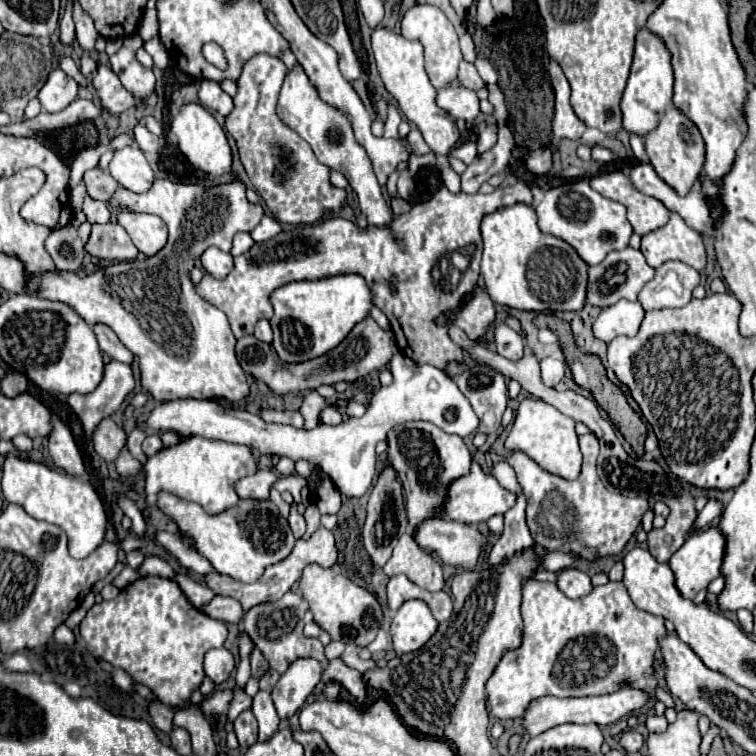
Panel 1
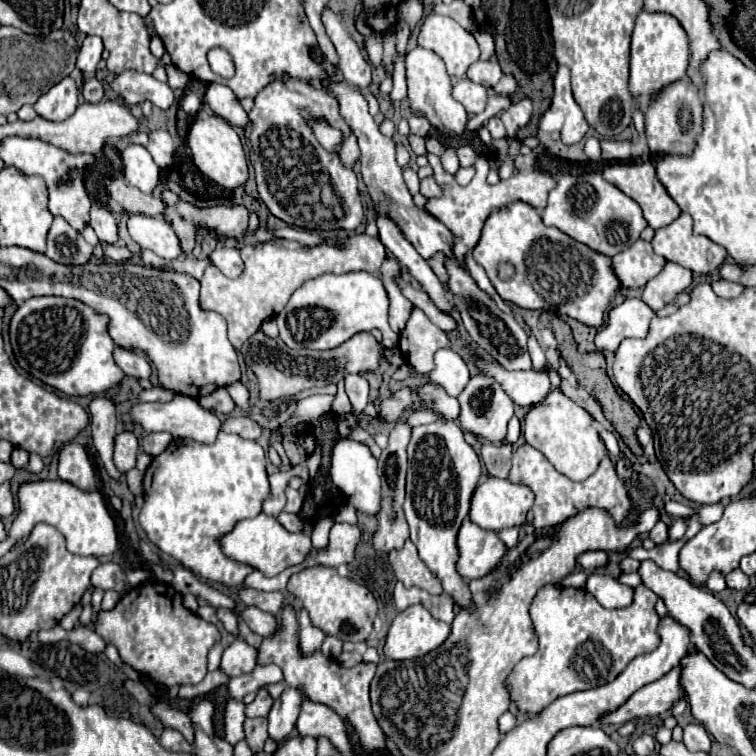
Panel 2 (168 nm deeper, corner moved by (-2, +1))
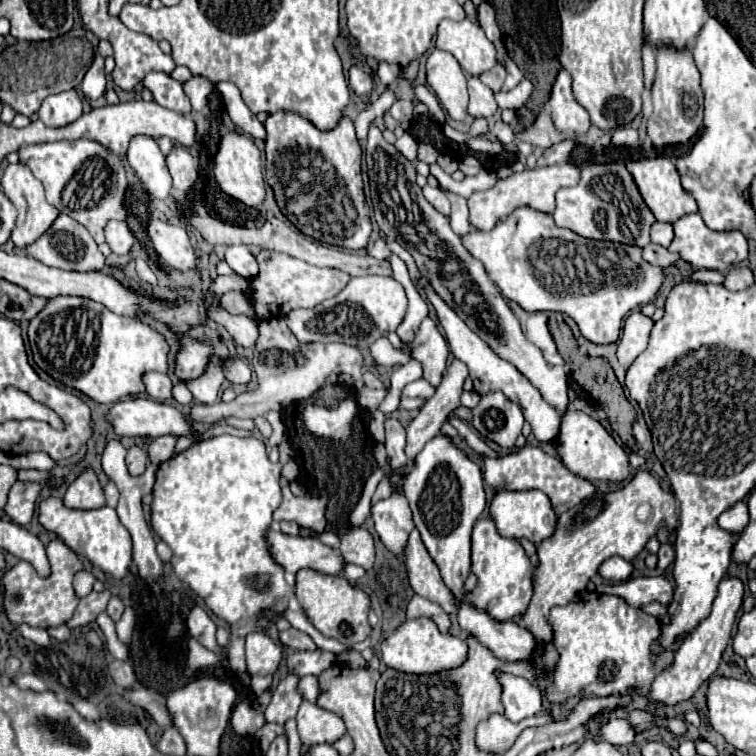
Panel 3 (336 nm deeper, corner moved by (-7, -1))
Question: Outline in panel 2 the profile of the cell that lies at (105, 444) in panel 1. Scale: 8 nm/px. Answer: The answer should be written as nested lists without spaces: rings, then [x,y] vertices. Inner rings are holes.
[[[120,433],[116,435],[116,447],[114,447],[114,465],[118,471],[128,473],[136,465],[136,455],[138,455],[138,439],[134,433]]]

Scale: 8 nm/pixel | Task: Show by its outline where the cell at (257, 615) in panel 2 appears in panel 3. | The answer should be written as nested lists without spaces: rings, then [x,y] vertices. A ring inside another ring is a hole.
[[[295,627],[287,629],[287,631],[279,631],[279,641],[285,645],[285,647],[291,647],[291,649],[315,649],[315,643],[311,641],[311,637]]]

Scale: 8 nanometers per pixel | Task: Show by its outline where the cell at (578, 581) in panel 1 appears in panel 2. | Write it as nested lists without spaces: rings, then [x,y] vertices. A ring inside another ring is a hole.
[[[590,573],[586,581],[586,591],[590,591],[606,609],[624,609],[632,603],[634,597],[632,587],[604,573]]]

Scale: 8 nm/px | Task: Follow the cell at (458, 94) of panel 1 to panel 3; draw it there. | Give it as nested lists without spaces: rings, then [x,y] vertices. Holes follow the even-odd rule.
[[[469,77],[469,115],[473,117],[491,117],[497,113],[497,103],[493,91],[479,81],[479,77]]]

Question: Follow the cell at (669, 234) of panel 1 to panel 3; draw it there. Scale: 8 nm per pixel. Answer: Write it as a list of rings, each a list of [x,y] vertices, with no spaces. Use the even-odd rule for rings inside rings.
[[[691,213],[681,217],[679,221],[673,223],[675,229],[675,237],[669,245],[669,251],[679,253],[683,261],[687,261],[689,265],[693,265],[695,269],[715,269],[721,273],[727,273],[731,267],[737,267],[741,261],[747,259],[747,247],[749,243],[745,241],[745,237],[737,231],[733,233],[717,233],[705,227],[705,223],[701,221],[699,213]]]

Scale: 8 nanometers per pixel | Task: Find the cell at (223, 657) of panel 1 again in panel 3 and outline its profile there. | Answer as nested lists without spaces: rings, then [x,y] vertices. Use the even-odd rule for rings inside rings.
[[[249,633],[245,637],[245,659],[249,675],[275,673],[281,663],[281,649],[265,633]]]

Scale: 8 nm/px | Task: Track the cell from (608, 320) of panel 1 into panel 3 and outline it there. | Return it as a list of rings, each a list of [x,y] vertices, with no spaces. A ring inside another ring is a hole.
[[[639,309],[627,315],[621,337],[617,341],[617,359],[625,369],[647,347],[651,329],[653,329],[653,319],[643,315]]]

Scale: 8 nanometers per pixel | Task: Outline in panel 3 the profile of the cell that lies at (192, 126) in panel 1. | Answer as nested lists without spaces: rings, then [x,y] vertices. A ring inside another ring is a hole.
[[[225,133],[219,139],[217,153],[213,155],[213,175],[221,191],[231,195],[237,201],[243,201],[249,207],[259,207],[265,199],[265,183],[263,183],[263,173],[261,173],[261,153],[251,141],[251,137],[243,133]]]

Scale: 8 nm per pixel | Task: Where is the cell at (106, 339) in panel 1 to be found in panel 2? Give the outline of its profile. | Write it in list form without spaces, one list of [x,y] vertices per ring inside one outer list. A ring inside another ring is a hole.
[[[116,349],[114,351],[114,359],[116,359],[118,367],[128,377],[134,377],[134,379],[150,379],[150,375],[152,375],[150,363],[146,361],[144,355],[136,355],[136,353],[126,351],[126,349]]]

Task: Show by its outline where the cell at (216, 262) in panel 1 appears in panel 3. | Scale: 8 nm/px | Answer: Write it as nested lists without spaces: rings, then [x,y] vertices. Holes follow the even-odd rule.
[[[231,245],[225,251],[227,265],[241,277],[255,277],[257,275],[257,261],[247,245]]]

